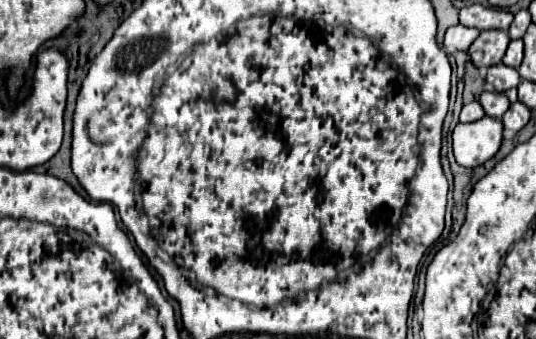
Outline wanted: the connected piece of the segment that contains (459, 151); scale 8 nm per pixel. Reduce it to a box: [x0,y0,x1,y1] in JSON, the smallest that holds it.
[453,117,503,167]

